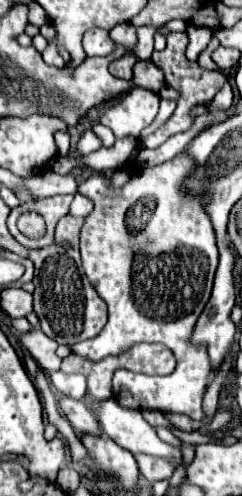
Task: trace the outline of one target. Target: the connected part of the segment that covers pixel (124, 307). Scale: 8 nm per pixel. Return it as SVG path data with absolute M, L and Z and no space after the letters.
M179 153L175 159L161 163L155 169L135 173L123 187L113 187L105 173L93 173L87 181L79 184L78 192L95 203L95 209L91 211L89 219L85 219L81 231L81 261L91 285L99 289L97 293L109 307L109 321L95 339L81 341L71 349L91 361L97 361L107 355L125 351L129 345L141 341L167 345L177 359L177 369L171 375L149 377L145 373L117 369L113 375L113 397L119 401L119 405L125 405L129 409L179 411L191 415L195 421L203 421L203 395L213 379L213 365L209 361L207 349L197 349L197 345L191 343L191 337L195 321L211 297L213 275L217 269L217 245L213 225L207 213L201 209L203 197L191 199L181 189L183 179L191 171L193 161L189 161L187 153Z

